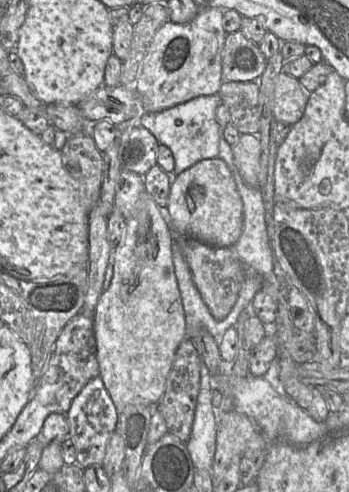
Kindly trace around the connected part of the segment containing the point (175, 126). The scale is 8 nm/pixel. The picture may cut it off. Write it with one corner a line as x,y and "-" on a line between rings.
218,94
199,96
161,112
144,113
139,119
139,124
149,130
160,145
171,150
175,160
175,176
201,160
218,157
220,127
216,120
216,111
221,103

